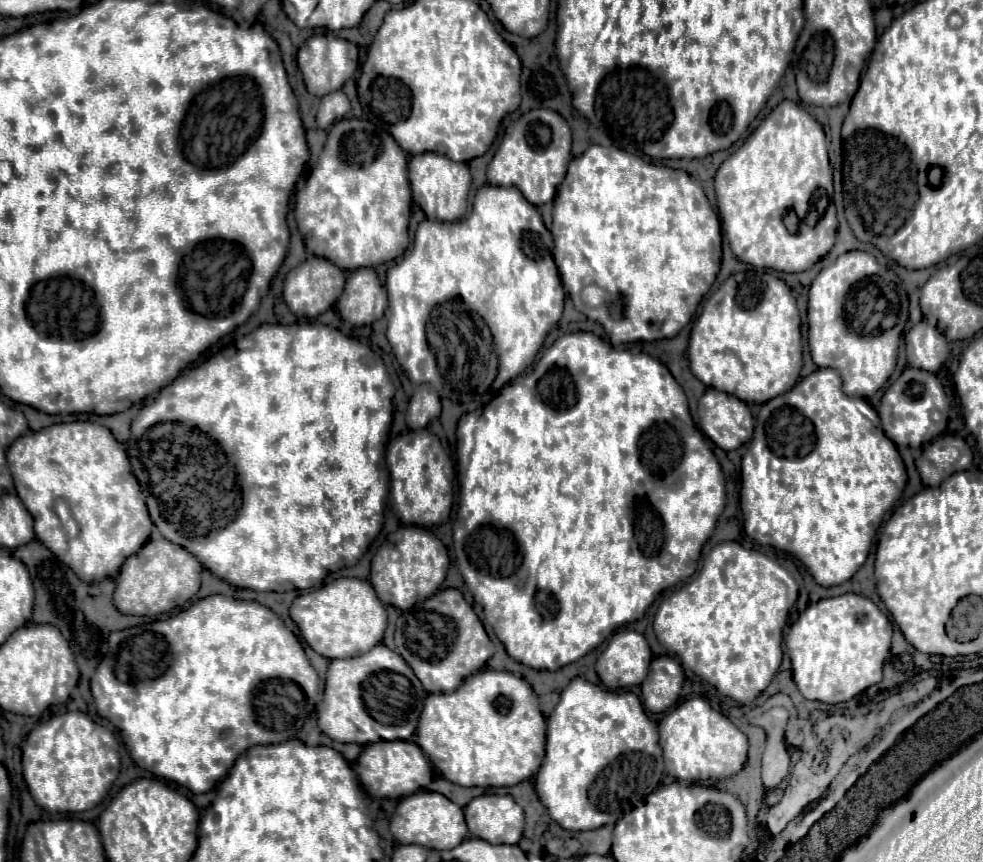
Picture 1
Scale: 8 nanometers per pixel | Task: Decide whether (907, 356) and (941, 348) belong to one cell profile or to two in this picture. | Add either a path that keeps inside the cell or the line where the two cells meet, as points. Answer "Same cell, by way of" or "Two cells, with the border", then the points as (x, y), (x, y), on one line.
Same cell, by way of (925, 361)

